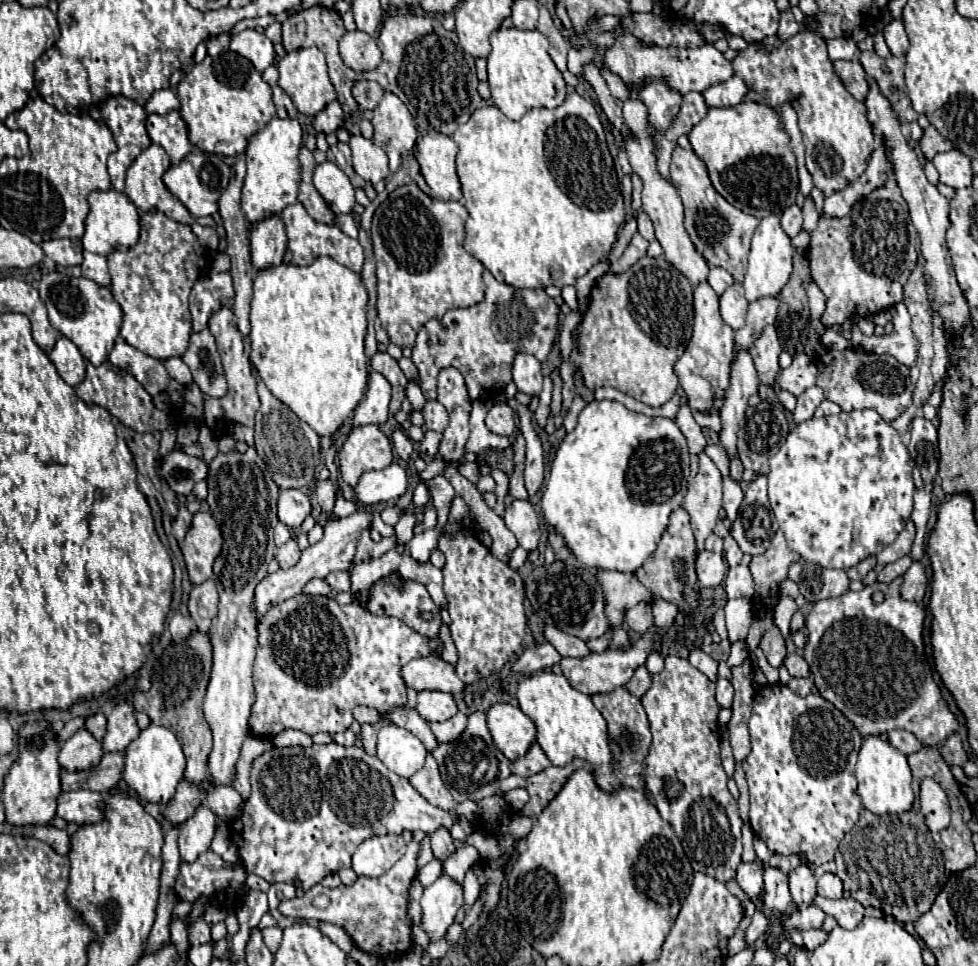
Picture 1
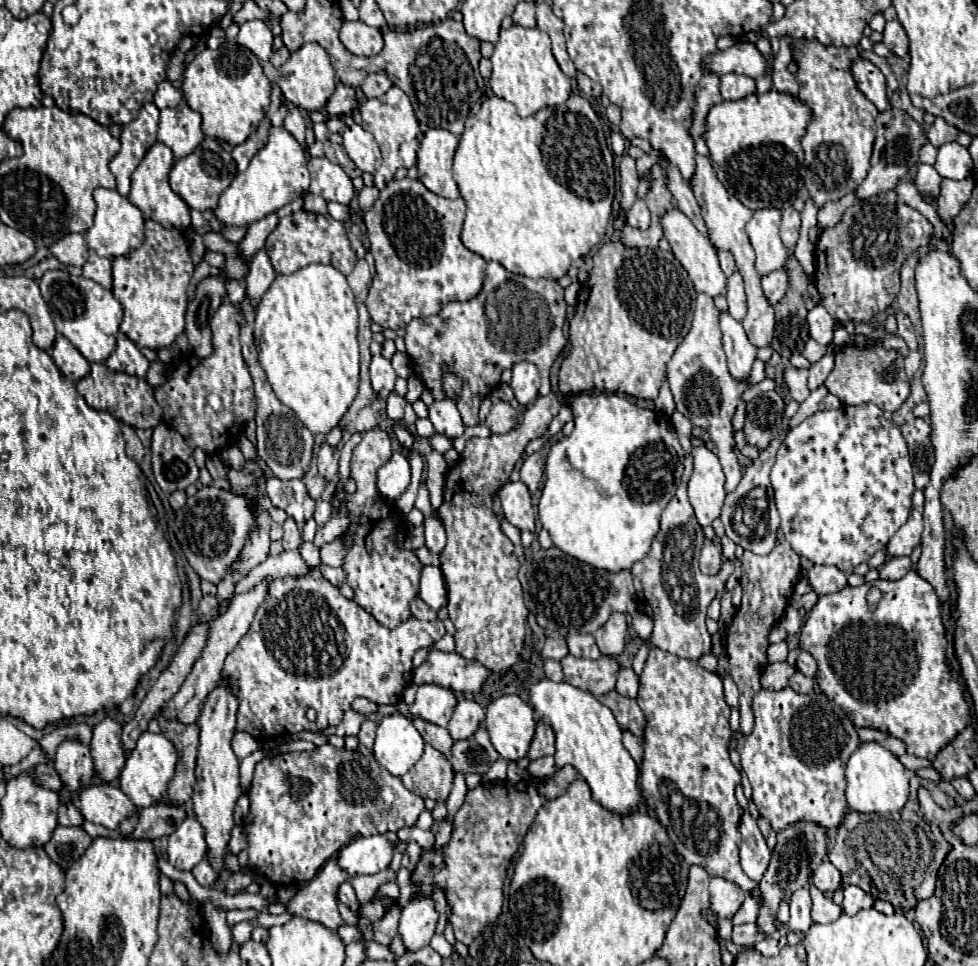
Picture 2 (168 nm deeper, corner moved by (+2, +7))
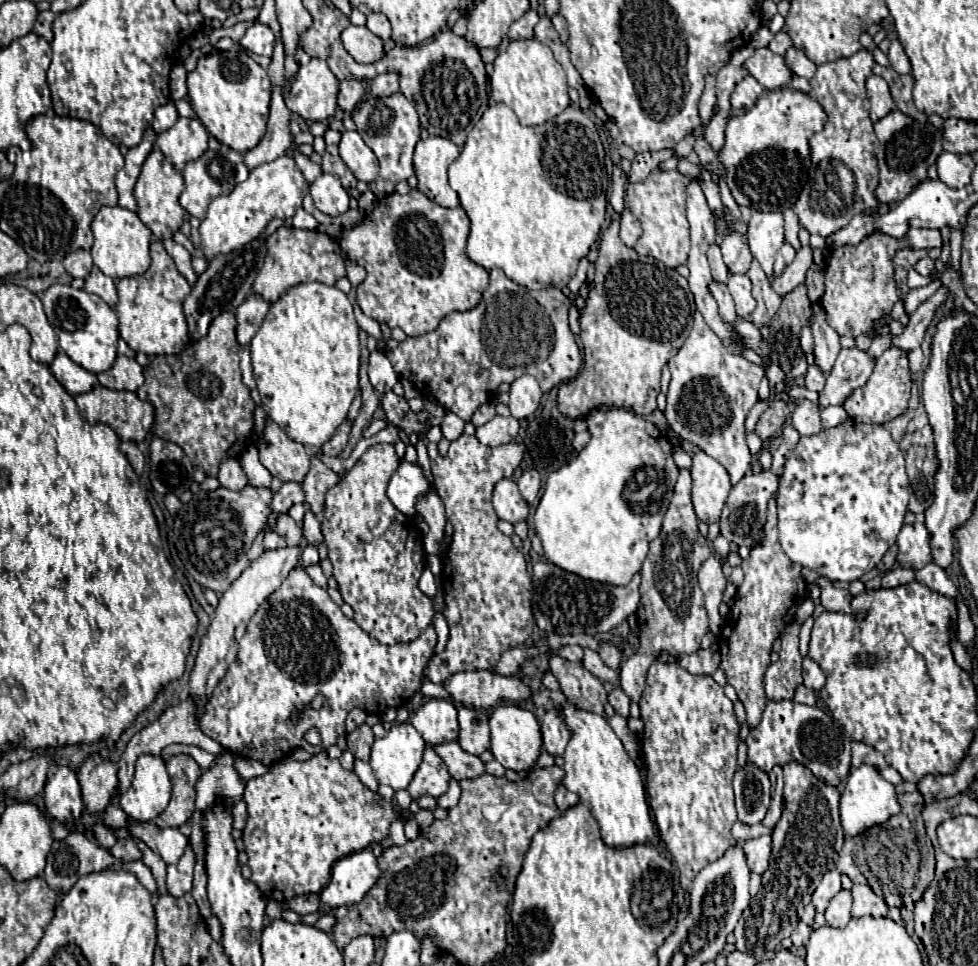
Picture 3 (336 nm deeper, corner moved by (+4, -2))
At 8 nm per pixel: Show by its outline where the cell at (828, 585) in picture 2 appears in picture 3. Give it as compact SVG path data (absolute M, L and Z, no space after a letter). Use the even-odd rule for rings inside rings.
M820 576L814 580L816 586L820 586L820 602L826 610L832 610L832 612L844 612L851 614L850 600L852 600L852 594L848 590L842 590L842 588L836 588L828 578Z

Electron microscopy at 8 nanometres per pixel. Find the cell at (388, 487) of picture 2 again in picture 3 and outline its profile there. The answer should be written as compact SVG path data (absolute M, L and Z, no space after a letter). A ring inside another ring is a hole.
M400 462L398 470L392 474L388 482L386 496L402 514L412 516L418 494L422 496L426 492L428 492L428 480L424 478L422 468L416 464Z

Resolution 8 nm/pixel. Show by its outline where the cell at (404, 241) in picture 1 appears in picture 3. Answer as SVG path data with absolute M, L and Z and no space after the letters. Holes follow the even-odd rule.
M418 188L410 190L404 196L394 192L380 200L372 214L368 214L356 228L346 230L340 240L342 252L346 252L368 272L356 294L360 310L366 316L374 318L378 324L386 324L388 328L400 326L408 336L420 336L432 332L446 314L474 308L488 284L488 272L466 256L468 230L470 220L464 208L442 208L426 198Z

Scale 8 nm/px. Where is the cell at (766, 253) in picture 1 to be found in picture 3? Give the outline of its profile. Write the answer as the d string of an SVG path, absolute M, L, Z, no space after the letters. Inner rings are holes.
M754 212L748 222L748 244L752 256L760 262L766 276L772 276L772 266L778 248L784 242L782 212Z

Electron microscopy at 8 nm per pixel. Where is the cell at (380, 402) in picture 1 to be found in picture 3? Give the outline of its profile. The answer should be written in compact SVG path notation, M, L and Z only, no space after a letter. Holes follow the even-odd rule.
M374 350L374 352L370 354L368 376L370 376L372 386L374 386L380 394L390 392L390 390L394 388L394 384L398 382L398 376L396 376L390 360L386 358L384 352L378 352L378 350Z

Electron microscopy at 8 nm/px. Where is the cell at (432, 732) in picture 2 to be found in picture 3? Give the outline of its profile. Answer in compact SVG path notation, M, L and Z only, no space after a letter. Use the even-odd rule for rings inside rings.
M444 742L432 746L434 752L444 760L448 766L448 772L454 780L464 780L464 778L476 778L484 774L484 764L480 762L478 756L472 756L468 752L462 752L458 748L458 742Z

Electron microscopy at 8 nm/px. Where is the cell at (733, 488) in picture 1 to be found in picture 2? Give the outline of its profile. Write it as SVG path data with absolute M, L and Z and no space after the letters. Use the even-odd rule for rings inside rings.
M700 293L696 297L694 307L694 319L692 329L680 343L680 347L674 351L672 359L668 361L668 381L672 387L676 411L680 411L694 427L702 427L708 431L710 441L714 443L716 455L724 467L726 473L726 491L734 491L736 485L742 479L742 465L738 463L736 443L734 443L734 431L732 431L732 417L740 403L740 395L752 387L750 377L746 381L732 379L726 355L722 349L722 331L718 327L718 309L712 301L712 297Z

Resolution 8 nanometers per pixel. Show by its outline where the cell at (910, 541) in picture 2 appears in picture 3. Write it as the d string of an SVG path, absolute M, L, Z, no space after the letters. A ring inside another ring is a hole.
M922 522L902 526L898 540L896 540L896 544L898 544L898 564L902 568L918 570L924 564L932 562L928 542L930 542L930 536L928 536L926 526Z

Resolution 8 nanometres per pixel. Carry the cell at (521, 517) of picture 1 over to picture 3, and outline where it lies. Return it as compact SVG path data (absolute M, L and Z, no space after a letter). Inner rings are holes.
M500 480L494 488L494 510L500 520L510 524L524 522L528 518L528 504L522 498L514 480Z

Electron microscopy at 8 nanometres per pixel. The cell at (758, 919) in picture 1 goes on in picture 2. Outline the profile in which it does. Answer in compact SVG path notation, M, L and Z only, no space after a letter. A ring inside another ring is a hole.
M746 893L746 899L742 903L742 907L736 911L736 915L732 917L732 925L742 925L742 923L754 923L758 917L758 901L752 893Z

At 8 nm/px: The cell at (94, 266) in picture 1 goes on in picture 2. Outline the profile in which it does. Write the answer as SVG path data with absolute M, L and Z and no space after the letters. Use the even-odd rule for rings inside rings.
M90 251L90 257L88 257L86 265L84 265L82 275L96 281L104 289L110 289L112 287L112 261L96 255L94 251Z

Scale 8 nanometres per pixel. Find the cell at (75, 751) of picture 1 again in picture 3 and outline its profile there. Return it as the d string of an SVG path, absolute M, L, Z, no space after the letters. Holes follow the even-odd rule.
M58 766L56 774L44 786L44 812L60 822L80 820L84 810L82 788L70 766Z

